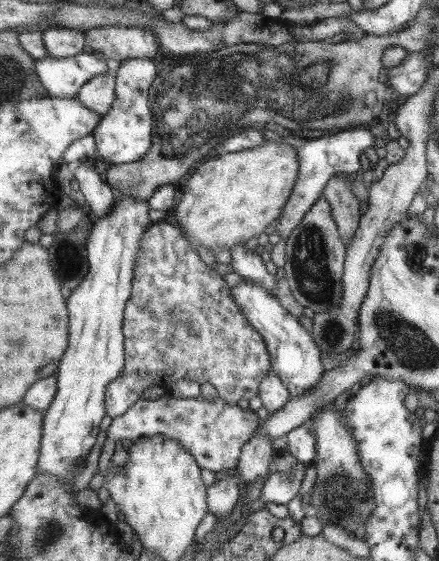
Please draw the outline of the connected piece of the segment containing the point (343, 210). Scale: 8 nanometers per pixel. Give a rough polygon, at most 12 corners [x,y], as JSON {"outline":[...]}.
{"outline":[[346,174],[321,192],[346,247],[361,217]]}

